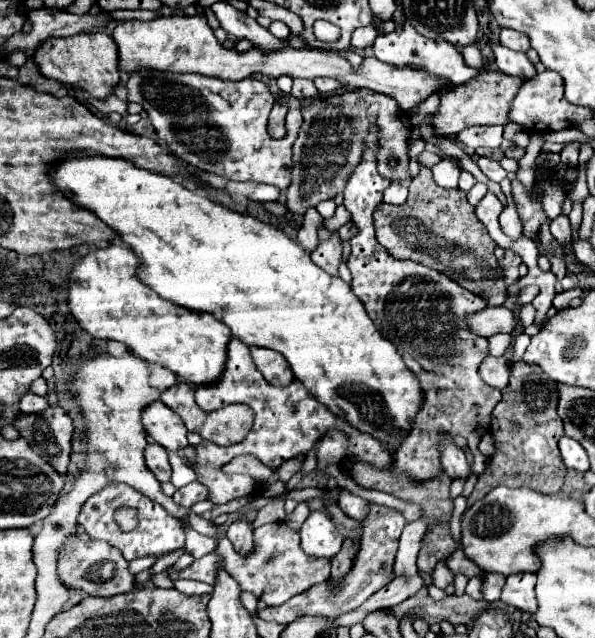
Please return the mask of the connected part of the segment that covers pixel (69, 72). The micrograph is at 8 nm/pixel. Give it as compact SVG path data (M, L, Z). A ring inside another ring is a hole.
M97 32L97 34L75 34L71 38L51 38L41 44L35 52L33 60L39 66L45 78L57 80L65 86L77 86L87 90L93 98L107 98L113 94L113 88L121 82L119 70L119 52L117 44L111 36Z

